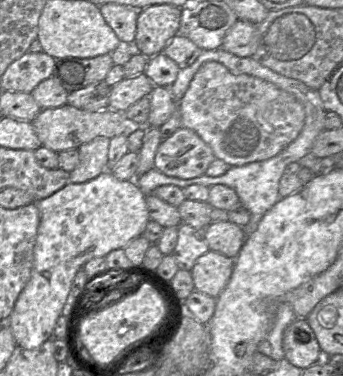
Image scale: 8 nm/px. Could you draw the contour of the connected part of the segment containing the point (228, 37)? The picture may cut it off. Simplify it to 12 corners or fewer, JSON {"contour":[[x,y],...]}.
{"contour":[[237,20],[220,48],[239,57],[257,49],[256,25]]}

